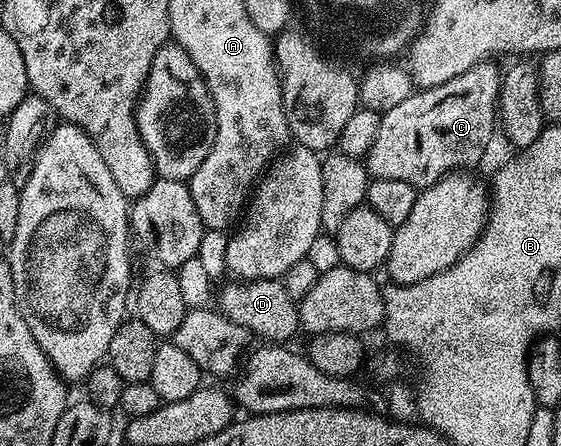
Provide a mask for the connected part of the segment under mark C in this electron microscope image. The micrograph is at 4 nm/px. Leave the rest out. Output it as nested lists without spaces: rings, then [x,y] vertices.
[[[485,59],[477,66],[465,70],[465,74],[457,74],[457,78],[441,82],[441,86],[414,91],[409,98],[382,113],[377,138],[365,157],[368,173],[377,180],[394,178],[422,190],[435,184],[442,176],[449,176],[467,166],[463,164],[477,163],[491,144],[491,131],[494,133],[497,128],[501,68],[495,64],[498,63],[494,59]]]

